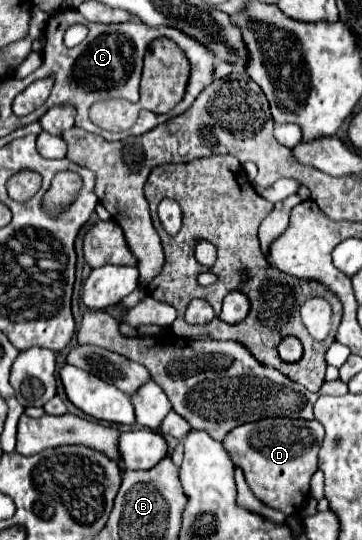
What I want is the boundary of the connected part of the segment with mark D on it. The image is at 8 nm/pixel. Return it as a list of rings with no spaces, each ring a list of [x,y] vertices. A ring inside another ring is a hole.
[[[263,419],[235,427],[223,439],[225,449],[231,453],[233,463],[243,469],[245,481],[253,495],[267,507],[281,513],[297,515],[309,497],[309,481],[317,471],[317,453],[325,429],[317,419]]]

